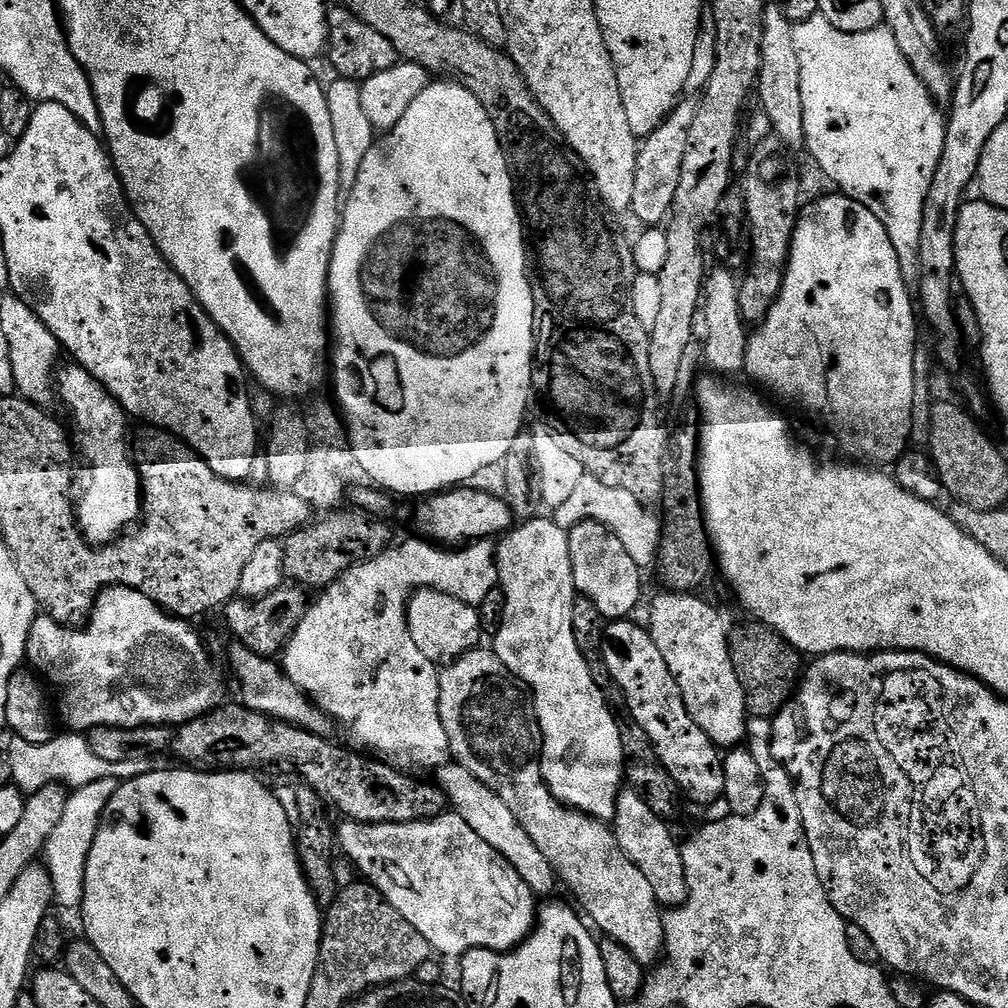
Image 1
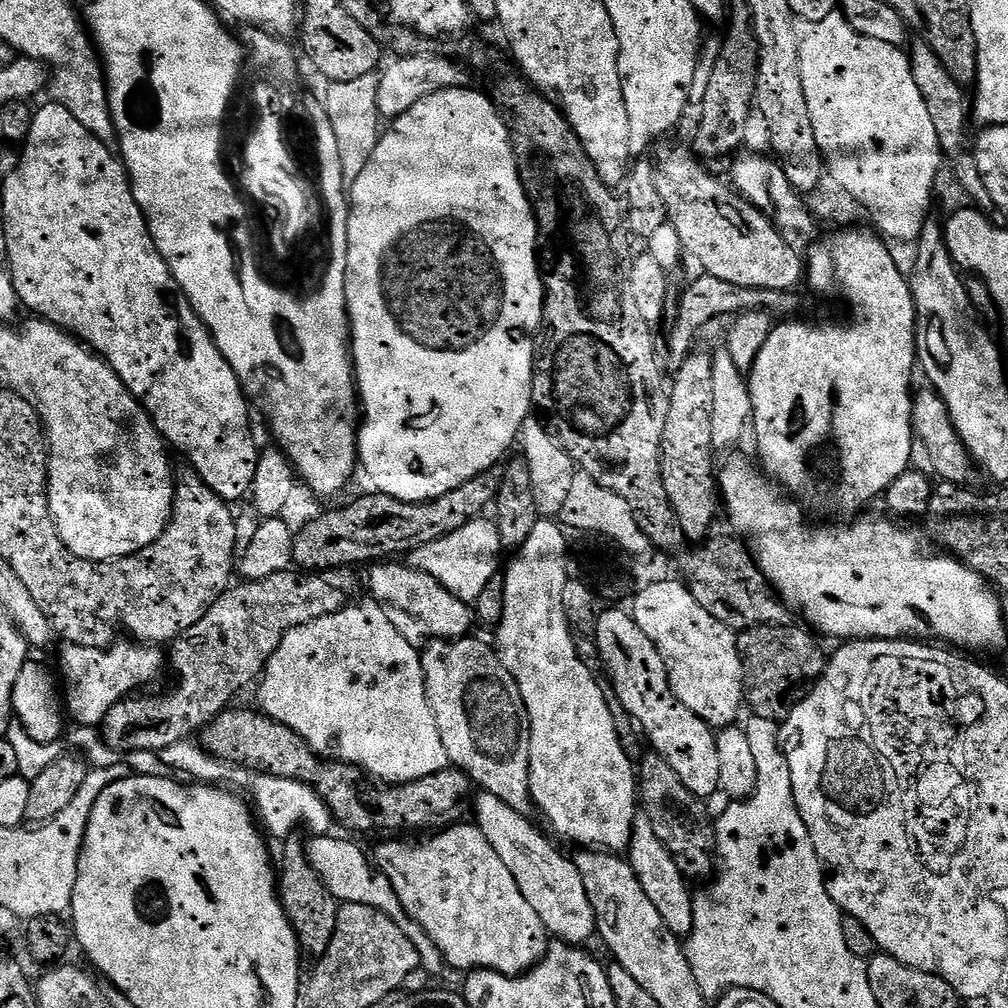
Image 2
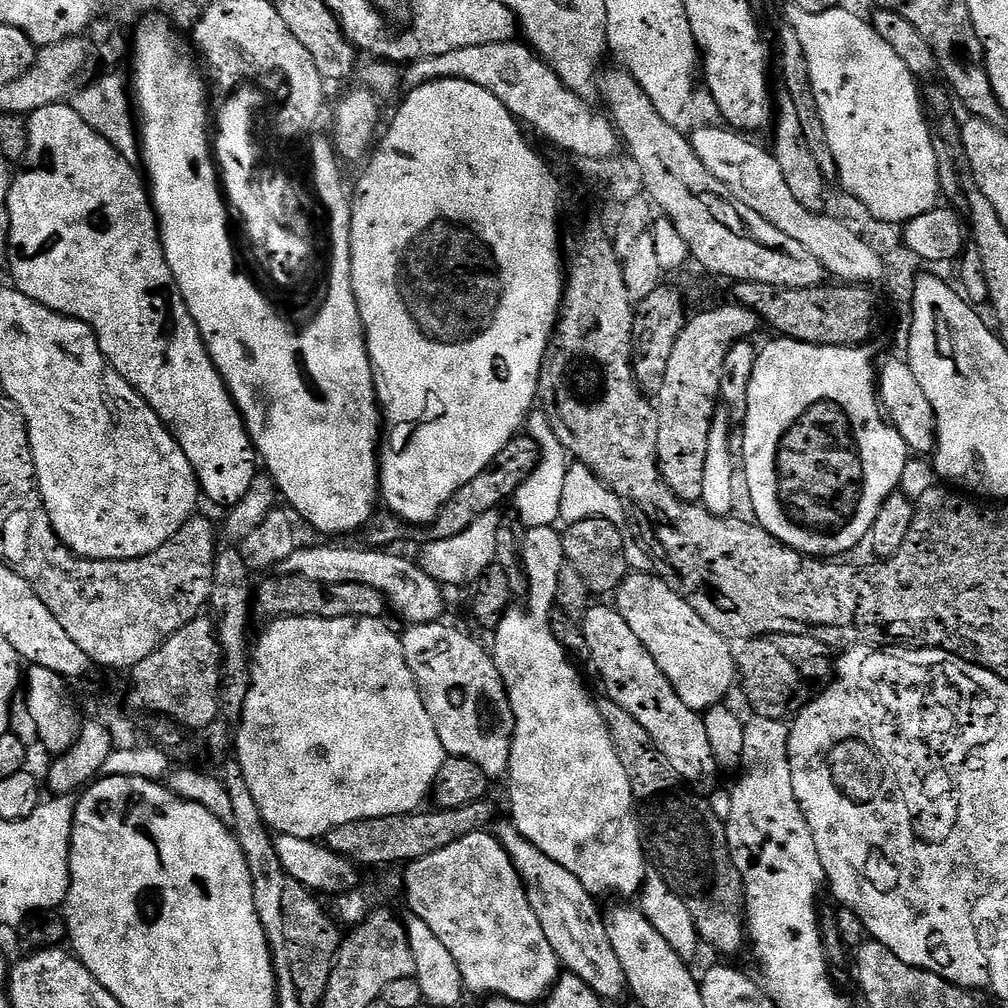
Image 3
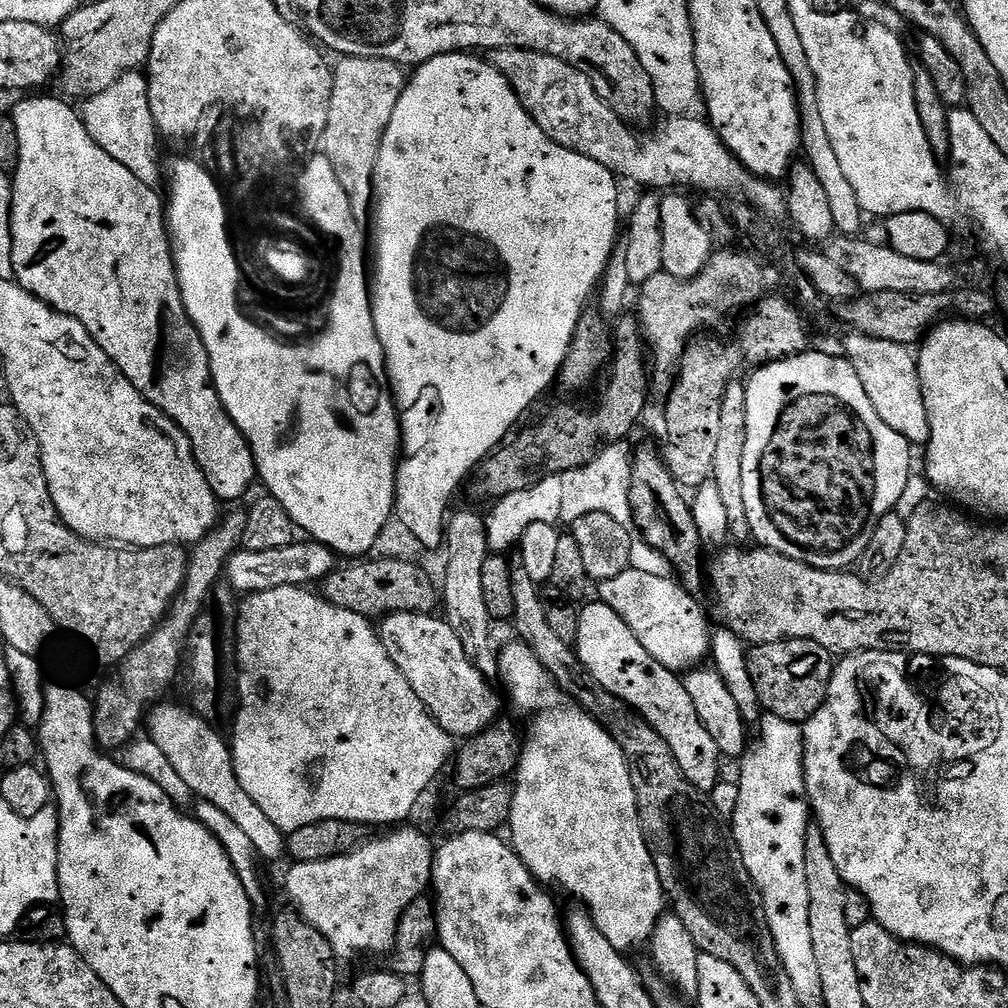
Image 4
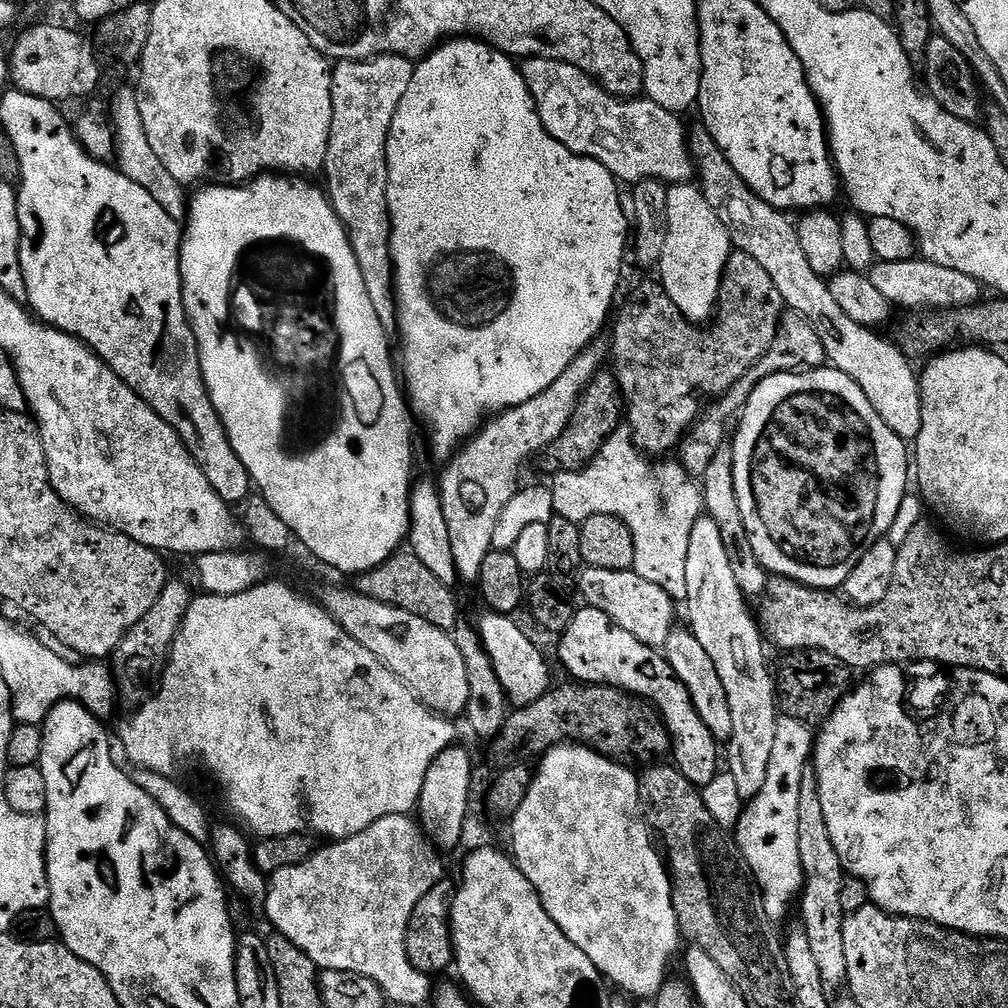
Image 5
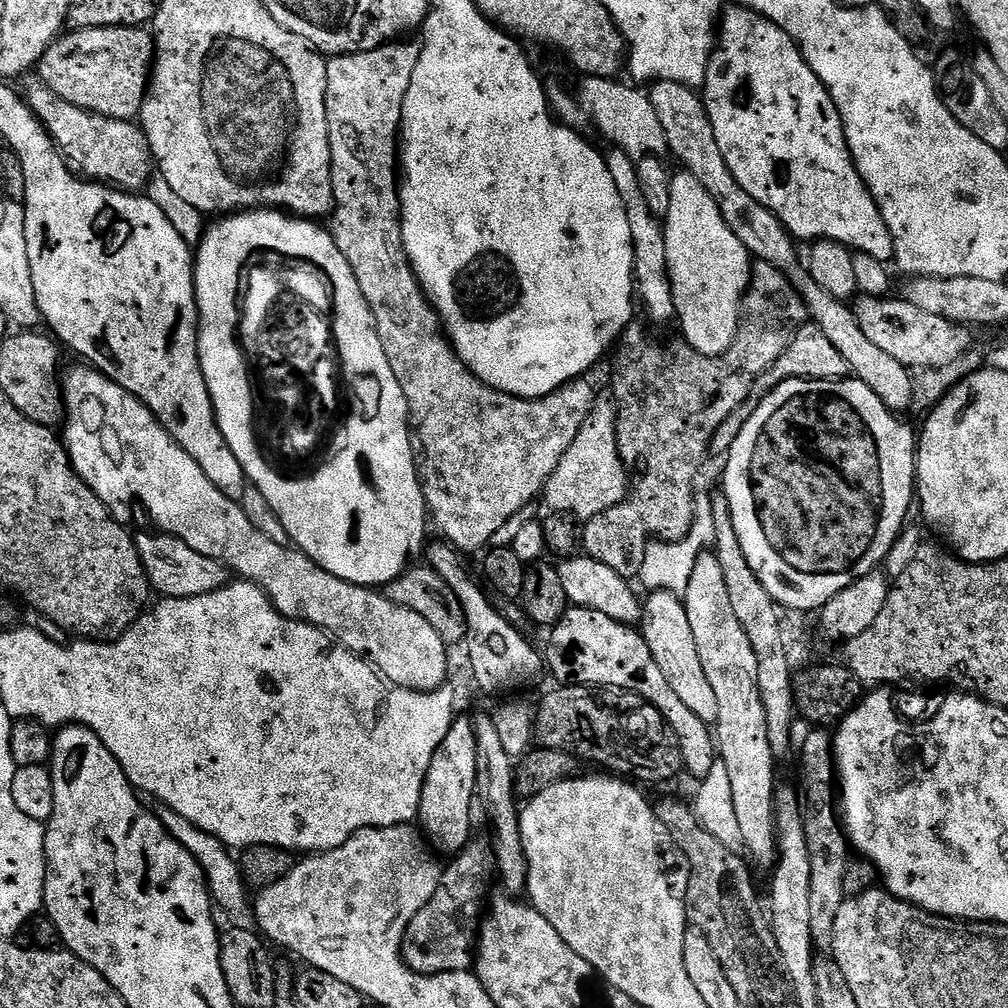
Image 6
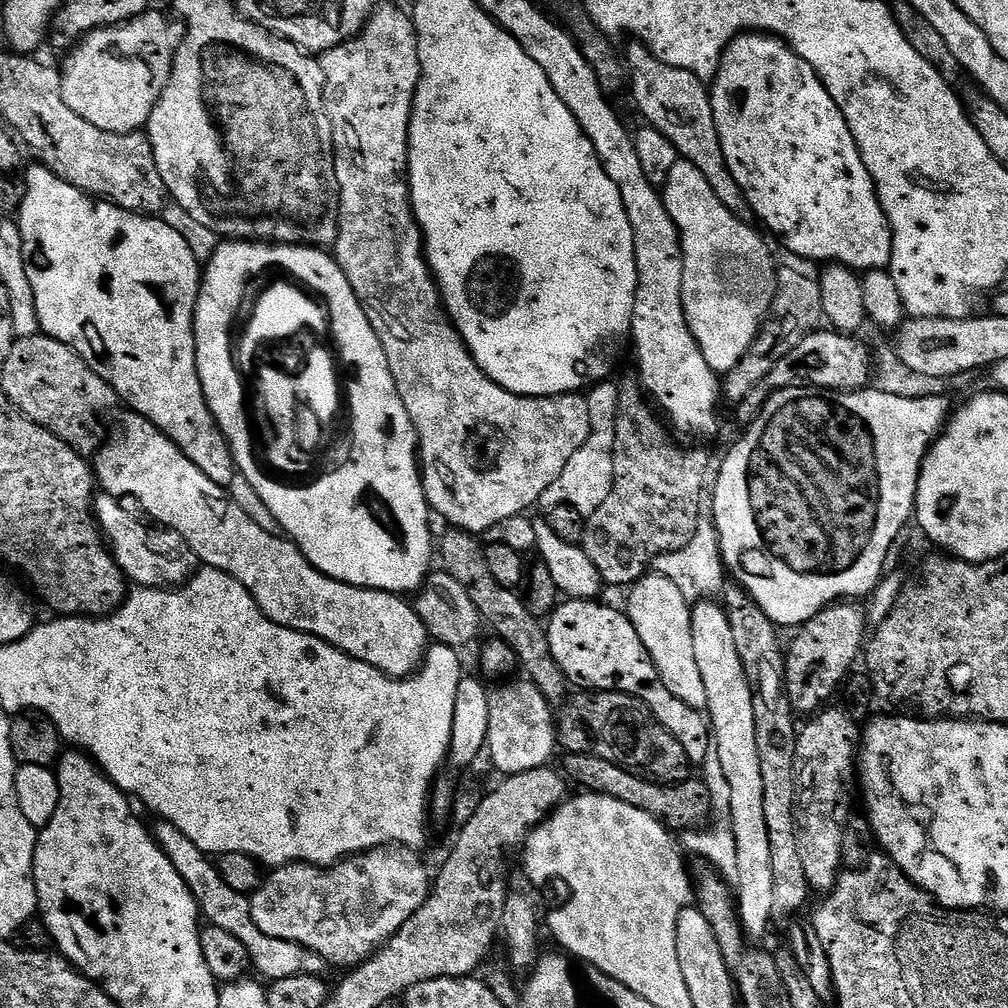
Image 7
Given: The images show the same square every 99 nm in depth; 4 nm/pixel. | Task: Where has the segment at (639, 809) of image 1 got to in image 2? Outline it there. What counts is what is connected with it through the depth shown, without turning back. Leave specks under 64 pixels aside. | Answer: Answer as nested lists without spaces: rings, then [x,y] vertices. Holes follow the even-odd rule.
[[[646,814],[637,815],[632,823],[632,837],[626,849],[626,859],[631,864],[638,882],[642,882],[642,890],[646,890],[650,902],[662,914],[662,922],[670,926],[670,930],[676,936],[686,938],[691,934],[694,926],[694,892],[688,889],[689,877],[683,876],[678,870],[678,862],[666,850],[662,838],[654,832],[654,822]]]

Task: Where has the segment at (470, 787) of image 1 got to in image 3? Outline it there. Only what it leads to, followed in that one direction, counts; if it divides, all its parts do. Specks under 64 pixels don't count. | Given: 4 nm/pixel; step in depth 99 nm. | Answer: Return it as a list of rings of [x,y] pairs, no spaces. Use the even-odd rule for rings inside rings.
[[[511,822],[499,824],[495,825],[494,835],[512,860],[512,865],[518,870],[520,881],[528,889],[530,906],[534,906],[534,914],[538,914],[538,922],[542,922],[542,930],[545,932],[550,946],[554,946],[554,954],[560,960],[561,965],[571,975],[582,978],[588,986],[599,994],[601,1000],[611,1002],[611,1000],[618,999],[620,995],[625,994],[628,979],[622,970],[622,962],[618,962],[618,954],[614,954],[614,946],[610,946],[606,916],[602,908],[600,912],[599,906],[596,905],[599,904],[597,897],[588,892],[586,886],[582,886],[582,882],[578,882],[578,878],[574,878],[574,874],[570,874],[570,870],[566,870],[566,866],[558,866],[558,862],[554,862],[554,858],[542,854],[542,850],[538,850],[538,846],[530,843],[516,829],[515,824]]]

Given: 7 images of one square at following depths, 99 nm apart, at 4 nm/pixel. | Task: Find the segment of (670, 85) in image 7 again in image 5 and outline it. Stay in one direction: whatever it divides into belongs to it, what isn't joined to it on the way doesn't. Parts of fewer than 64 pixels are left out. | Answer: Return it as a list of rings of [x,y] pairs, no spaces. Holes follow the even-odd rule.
[[[704,127],[691,129],[688,149],[692,151],[692,162],[698,173],[698,187],[718,218],[722,218],[722,226],[726,226],[730,234],[733,249],[750,254],[750,258],[764,267],[774,286],[778,286],[785,305],[818,330],[818,338],[822,338],[822,346],[826,346],[828,364],[862,386],[862,394],[870,398],[870,406],[878,410],[882,422],[886,422],[898,438],[914,442],[922,430],[922,398],[921,377],[912,369],[915,368],[913,361],[891,339],[883,340],[879,331],[858,326],[858,322],[853,322],[838,302],[834,302],[828,280],[814,274],[806,253],[798,243],[795,223],[780,209],[758,198],[758,194],[754,194],[754,190],[738,178],[738,170],[726,162],[726,154],[722,154],[718,142],[714,142]]]

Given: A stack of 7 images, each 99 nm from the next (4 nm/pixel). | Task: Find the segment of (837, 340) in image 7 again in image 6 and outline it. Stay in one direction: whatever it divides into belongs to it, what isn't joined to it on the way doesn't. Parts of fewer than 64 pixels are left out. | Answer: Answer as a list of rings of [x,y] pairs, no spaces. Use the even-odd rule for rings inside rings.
[[[811,322],[802,325],[794,342],[786,346],[782,358],[778,358],[778,362],[774,362],[774,366],[766,369],[754,382],[746,402],[742,402],[742,406],[738,406],[738,410],[734,410],[734,414],[730,414],[730,418],[726,418],[722,426],[718,426],[718,430],[712,435],[711,455],[720,456],[720,458],[727,457],[730,446],[734,446],[734,438],[738,438],[738,434],[742,434],[742,426],[750,422],[750,414],[754,414],[754,410],[758,410],[761,402],[782,382],[787,380],[843,380],[849,372],[846,358],[842,358],[841,351],[834,346],[834,342],[830,342],[830,338],[826,338],[826,334],[822,334],[818,325]]]

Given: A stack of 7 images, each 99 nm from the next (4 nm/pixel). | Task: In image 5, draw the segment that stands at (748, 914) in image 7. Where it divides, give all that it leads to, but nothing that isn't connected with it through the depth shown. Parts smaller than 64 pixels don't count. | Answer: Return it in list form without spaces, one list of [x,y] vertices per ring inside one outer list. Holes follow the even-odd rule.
[[[707,514],[696,520],[690,536],[690,554],[686,556],[686,607],[688,607],[687,627],[702,642],[706,654],[714,661],[714,670],[718,670],[718,678],[722,680],[722,690],[726,692],[726,702],[730,704],[730,715],[734,722],[734,734],[726,742],[726,771],[738,782],[738,794],[741,800],[749,802],[758,795],[766,783],[770,765],[770,752],[774,738],[777,737],[778,697],[773,673],[768,672],[768,664],[764,661],[765,637],[757,617],[748,609],[749,601],[744,591],[738,586],[738,578],[734,578],[734,570],[730,566],[730,558],[726,554],[726,546],[722,543],[722,534],[718,530],[718,522],[714,522]]]

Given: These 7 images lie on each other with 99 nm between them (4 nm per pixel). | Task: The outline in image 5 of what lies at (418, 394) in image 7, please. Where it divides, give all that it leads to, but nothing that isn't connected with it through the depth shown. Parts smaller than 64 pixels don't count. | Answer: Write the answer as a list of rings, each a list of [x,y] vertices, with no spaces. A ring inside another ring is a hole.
[[[375,56],[372,60],[342,60],[332,68],[332,125],[322,176],[328,179],[328,200],[354,246],[354,258],[358,258],[370,302],[374,302],[385,330],[395,329],[398,324],[392,271],[392,219],[388,213],[388,135],[402,94],[410,86],[413,67],[413,61],[404,56]],[[601,334],[595,336],[576,355],[574,362],[570,362],[570,366],[566,366],[566,370],[562,370],[562,374],[547,390],[542,394],[538,394],[533,400],[526,402],[522,406],[510,408],[493,415],[481,427],[480,431],[471,437],[447,461],[446,467],[448,469],[441,474],[440,480],[438,479],[438,487],[440,490],[442,510],[446,514],[446,527],[450,530],[450,547],[454,550],[456,573],[461,581],[479,581],[482,562],[486,562],[486,554],[490,554],[494,550],[498,520],[502,518],[502,512],[506,510],[506,506],[510,506],[510,502],[516,497],[516,493],[522,487],[520,475],[523,474],[524,467],[536,455],[539,457],[541,454],[547,453],[548,448],[551,447],[554,441],[567,430],[576,416],[577,408],[580,407],[581,397],[587,391],[588,387],[592,385],[592,379],[605,367],[606,361],[611,357],[611,354],[611,335]]]

